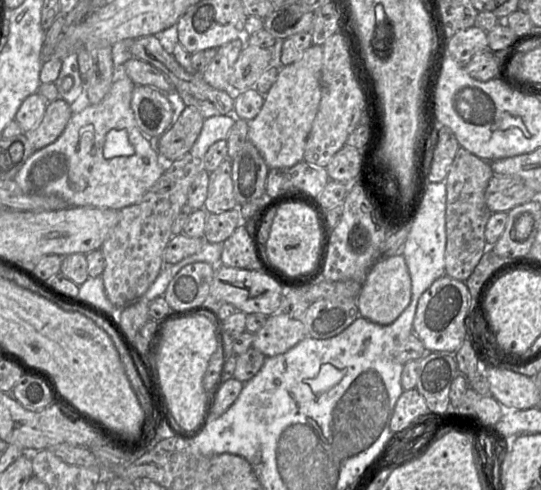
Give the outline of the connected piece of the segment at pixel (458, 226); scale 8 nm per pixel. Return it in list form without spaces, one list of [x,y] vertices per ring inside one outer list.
[[[460,147],[445,179],[446,201],[446,249],[445,274],[465,282],[473,273],[489,246],[485,228],[492,214],[485,202],[485,192],[494,173],[491,164]]]

